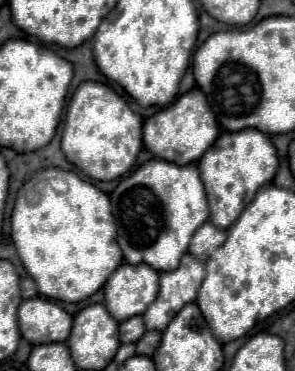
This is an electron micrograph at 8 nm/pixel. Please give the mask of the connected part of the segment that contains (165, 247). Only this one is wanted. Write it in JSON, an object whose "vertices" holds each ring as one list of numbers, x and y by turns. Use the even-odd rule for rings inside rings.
{"vertices":[[150,160,126,176,110,194,112,214,116,216,118,244,130,264,148,264,156,272,174,270,188,250,194,230,208,220,206,192,198,178,198,166,178,166,166,160]]}

